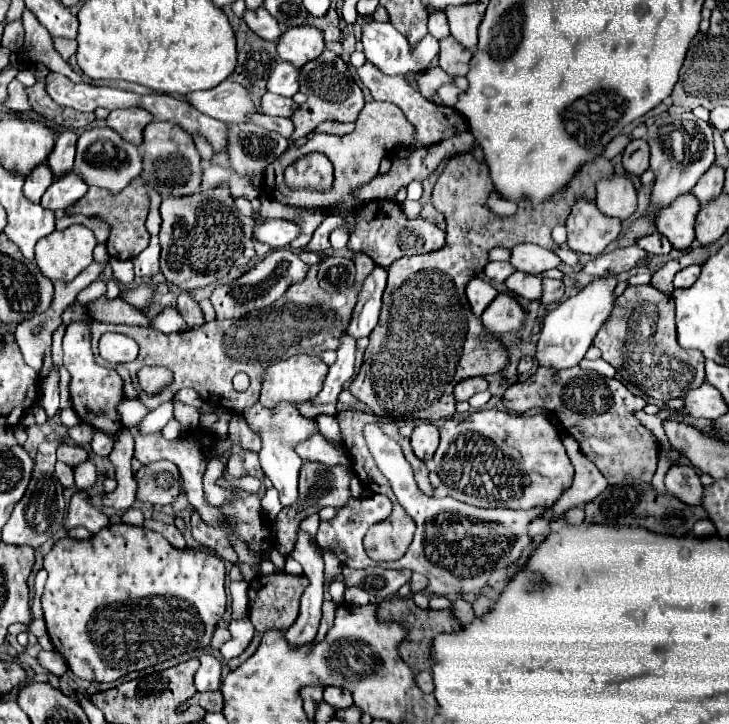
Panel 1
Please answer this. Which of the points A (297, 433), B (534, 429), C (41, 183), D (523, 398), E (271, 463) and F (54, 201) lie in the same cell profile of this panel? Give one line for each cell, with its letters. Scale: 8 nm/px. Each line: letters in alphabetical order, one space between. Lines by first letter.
A E
B
C
D
F

